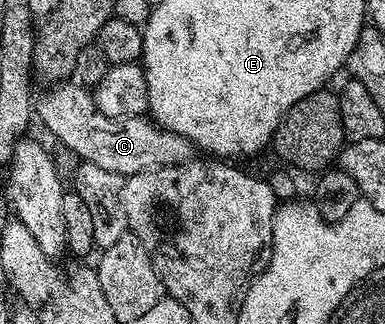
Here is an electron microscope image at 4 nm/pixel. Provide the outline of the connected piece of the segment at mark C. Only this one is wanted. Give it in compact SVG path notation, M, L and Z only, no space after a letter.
M57 83L35 101L35 117L49 128L53 137L58 137L77 159L95 163L115 171L121 177L130 177L143 171L162 169L172 165L182 165L195 157L195 146L191 139L175 135L175 131L163 129L148 116L112 117L103 115L93 102L92 92L78 83Z

